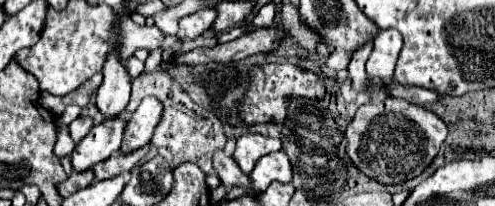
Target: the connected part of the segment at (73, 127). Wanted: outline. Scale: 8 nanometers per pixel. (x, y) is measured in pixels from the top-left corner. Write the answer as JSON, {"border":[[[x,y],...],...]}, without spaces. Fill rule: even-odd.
{"border":[[[88,116],[76,118],[76,120],[68,126],[68,132],[70,132],[70,138],[74,140],[74,144],[76,144],[80,138],[84,138],[84,136],[90,132],[90,128],[92,128],[92,118],[88,118]]]}

